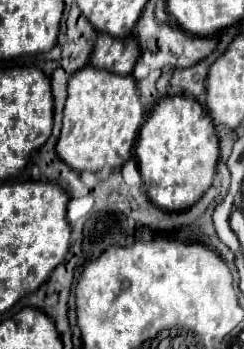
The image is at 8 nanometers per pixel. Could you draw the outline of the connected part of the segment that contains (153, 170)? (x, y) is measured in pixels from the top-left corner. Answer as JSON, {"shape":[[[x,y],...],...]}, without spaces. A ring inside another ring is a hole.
{"shape":[[[163,96],[149,112],[135,144],[137,166],[149,200],[161,210],[193,206],[213,184],[219,158],[219,138],[211,116],[195,98]]]}

